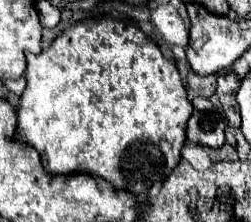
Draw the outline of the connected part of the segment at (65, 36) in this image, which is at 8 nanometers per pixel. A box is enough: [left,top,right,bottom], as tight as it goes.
[17,17,193,195]

